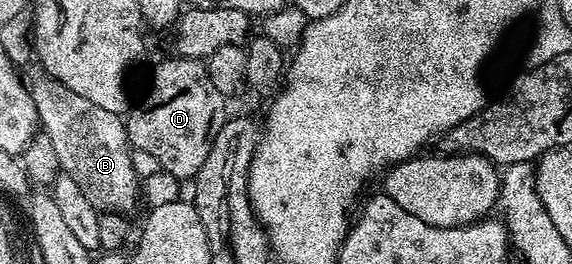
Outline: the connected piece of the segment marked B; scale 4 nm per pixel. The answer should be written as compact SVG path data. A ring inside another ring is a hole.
M43 68L33 69L27 75L26 85L40 117L39 125L43 133L50 136L54 152L58 152L61 171L82 188L86 200L90 200L96 210L131 215L136 201L142 198L142 179L135 174L133 147L128 141L125 119L106 112L106 108L98 108L98 104L90 104L90 100L78 96L78 92L70 92L66 84L54 80Z

